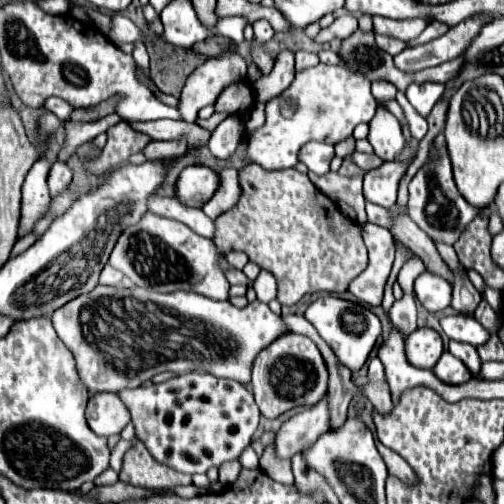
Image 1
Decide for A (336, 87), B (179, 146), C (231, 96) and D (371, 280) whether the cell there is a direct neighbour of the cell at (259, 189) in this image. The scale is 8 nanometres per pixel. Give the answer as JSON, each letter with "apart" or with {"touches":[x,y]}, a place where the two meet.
{"A":{"touches":[270,170]},"B":"apart","C":"apart","D":{"touches":[366,253]}}

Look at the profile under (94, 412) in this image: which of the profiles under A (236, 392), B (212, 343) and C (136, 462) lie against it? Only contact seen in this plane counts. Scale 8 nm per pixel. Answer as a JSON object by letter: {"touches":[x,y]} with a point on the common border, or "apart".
{"A":{"touches":[125,406]},"B":{"touches":[104,391]},"C":"apart"}

